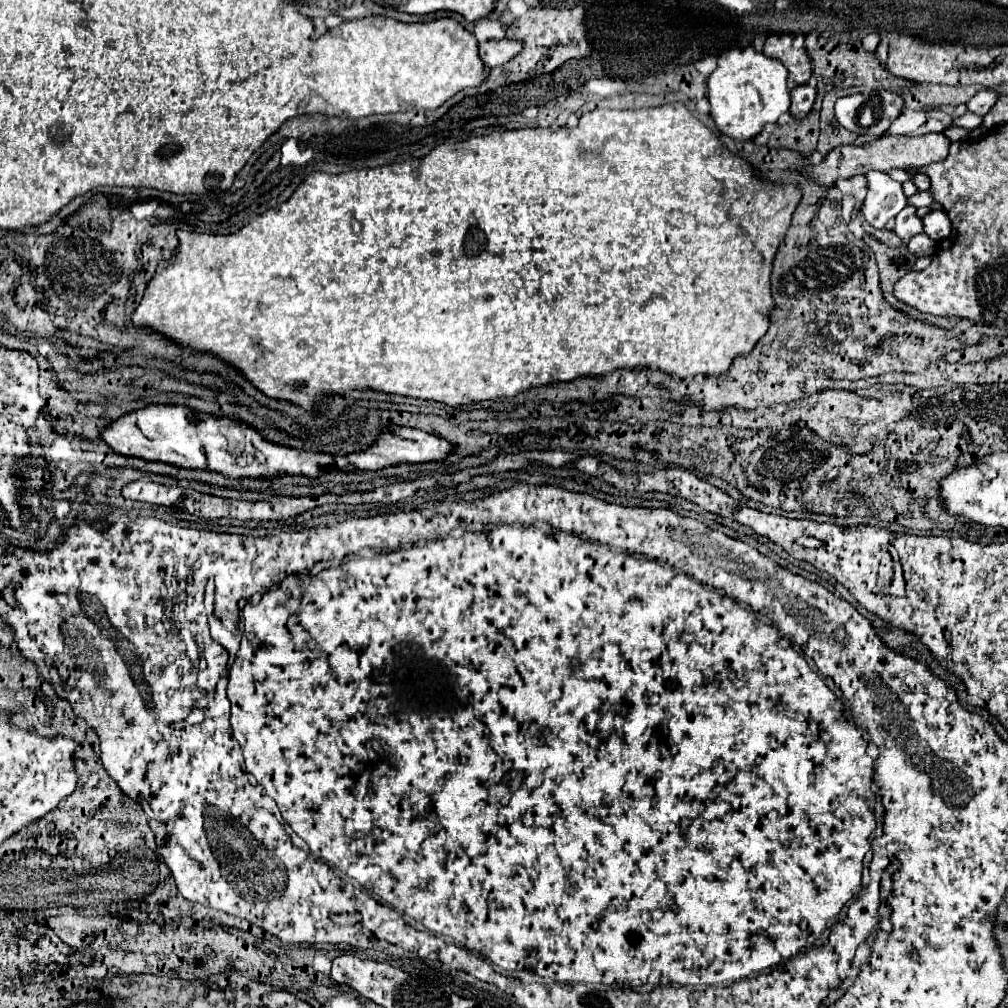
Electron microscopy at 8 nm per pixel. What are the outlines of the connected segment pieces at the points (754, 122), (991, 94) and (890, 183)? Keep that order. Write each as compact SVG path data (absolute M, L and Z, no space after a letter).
M752 46L734 48L718 56L718 68L708 76L708 100L710 114L724 134L738 140L754 138L762 132L766 122L778 122L790 108L786 66Z
M984 88L984 90L980 90L966 106L968 106L970 112L984 116L984 114L996 104L996 100L998 100L998 94L996 94L994 90L990 90L990 88Z
M870 172L868 178L868 196L864 200L862 216L876 228L884 228L890 218L894 218L904 206L906 196L902 184L892 180L886 172Z

